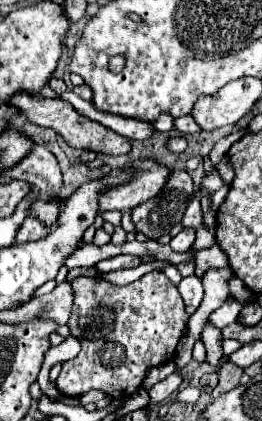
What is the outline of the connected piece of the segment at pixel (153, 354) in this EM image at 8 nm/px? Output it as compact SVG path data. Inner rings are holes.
M148 272L126 286L78 276L72 282L72 290L74 304L68 328L82 344L82 350L74 360L66 360L62 364L62 372L56 378L58 390L66 396L82 396L96 388L116 400L130 398L140 388L148 368L160 366L176 354L178 340L188 322L178 288L172 286L164 272ZM94 308L110 308L114 312L112 322L94 318ZM96 334L100 336L96 338Z

